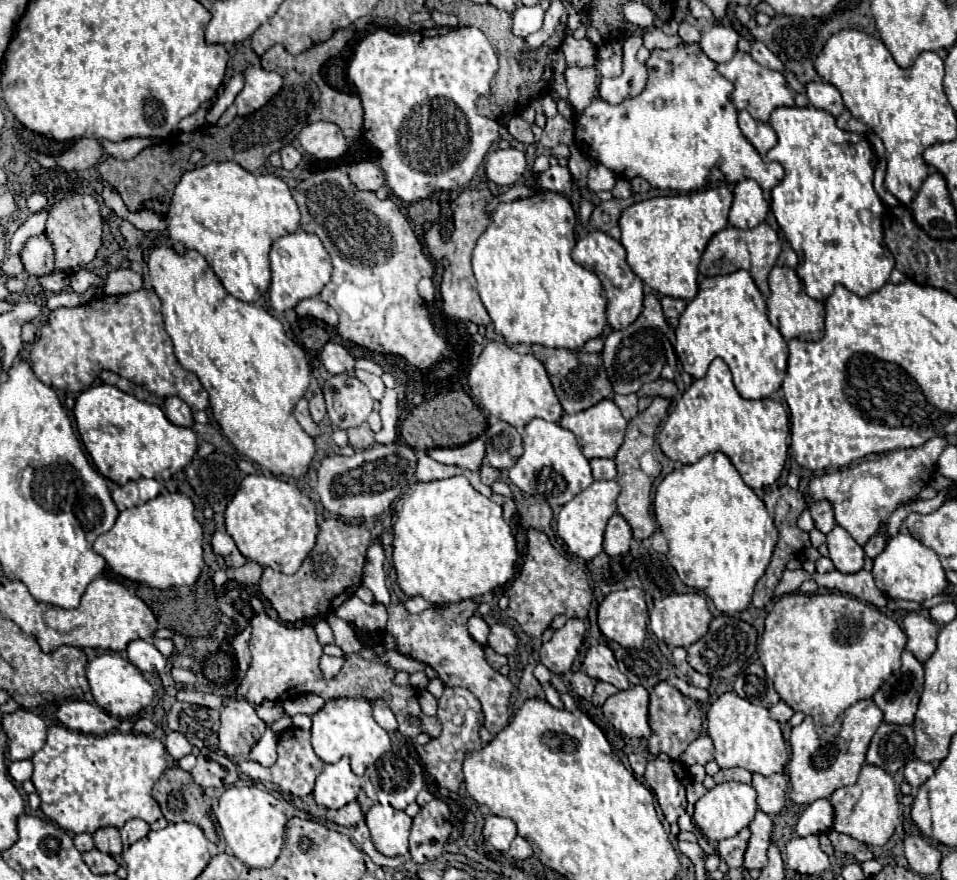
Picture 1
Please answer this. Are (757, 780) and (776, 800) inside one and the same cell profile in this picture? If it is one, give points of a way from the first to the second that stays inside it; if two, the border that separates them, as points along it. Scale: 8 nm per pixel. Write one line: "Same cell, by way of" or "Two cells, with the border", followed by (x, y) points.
Same cell, by way of (764, 792)

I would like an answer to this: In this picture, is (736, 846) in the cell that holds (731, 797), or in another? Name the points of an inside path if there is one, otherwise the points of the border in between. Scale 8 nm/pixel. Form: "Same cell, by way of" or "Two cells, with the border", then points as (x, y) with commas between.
Two cells, with the border (715, 845), (718, 842), (725, 840), (726, 838), (736, 836), (738, 832), (741, 832), (744, 828), (749, 827)

